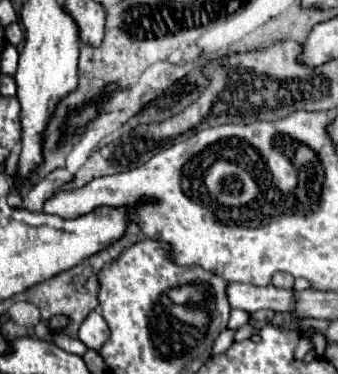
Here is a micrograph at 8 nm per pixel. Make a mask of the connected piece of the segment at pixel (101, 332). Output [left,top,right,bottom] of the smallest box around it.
[79,312,109,350]

